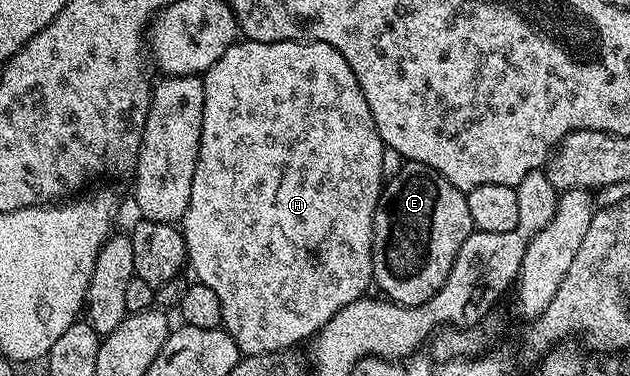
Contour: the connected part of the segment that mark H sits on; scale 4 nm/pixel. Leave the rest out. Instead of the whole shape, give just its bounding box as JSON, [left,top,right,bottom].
[180,39,384,356]

